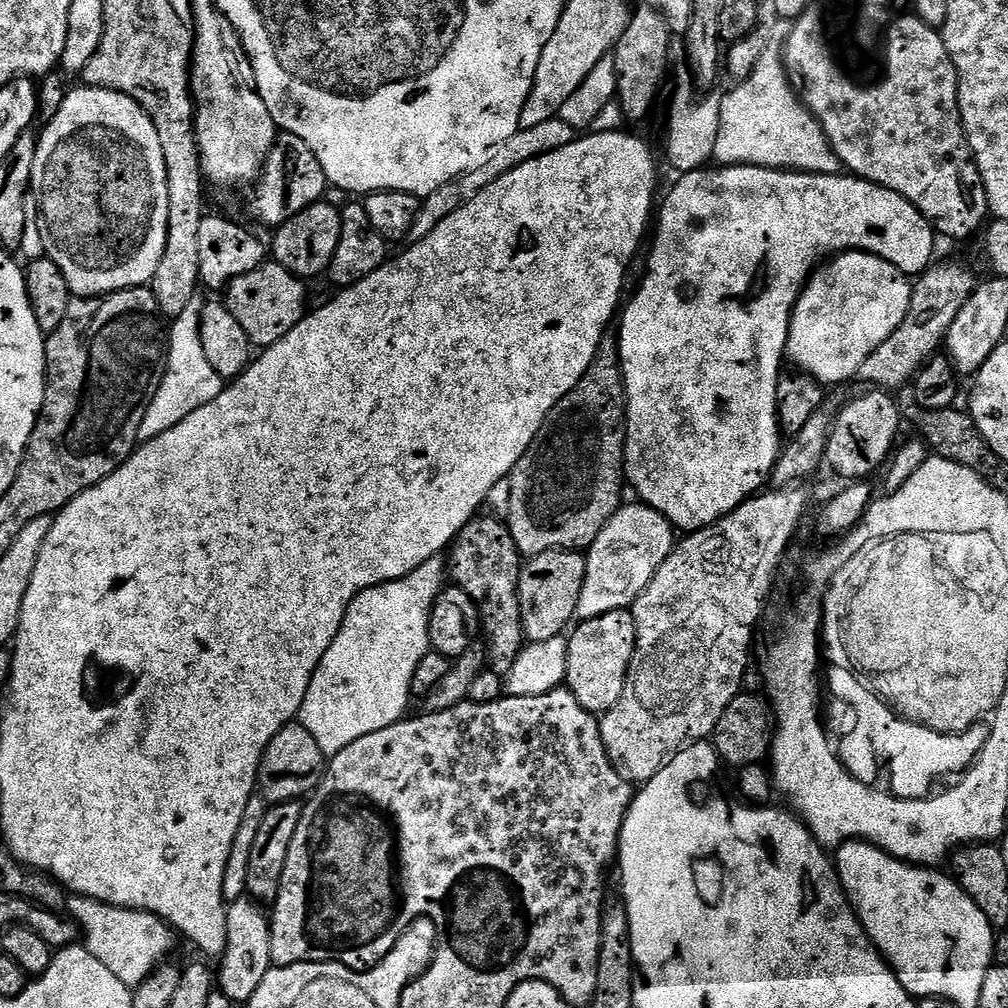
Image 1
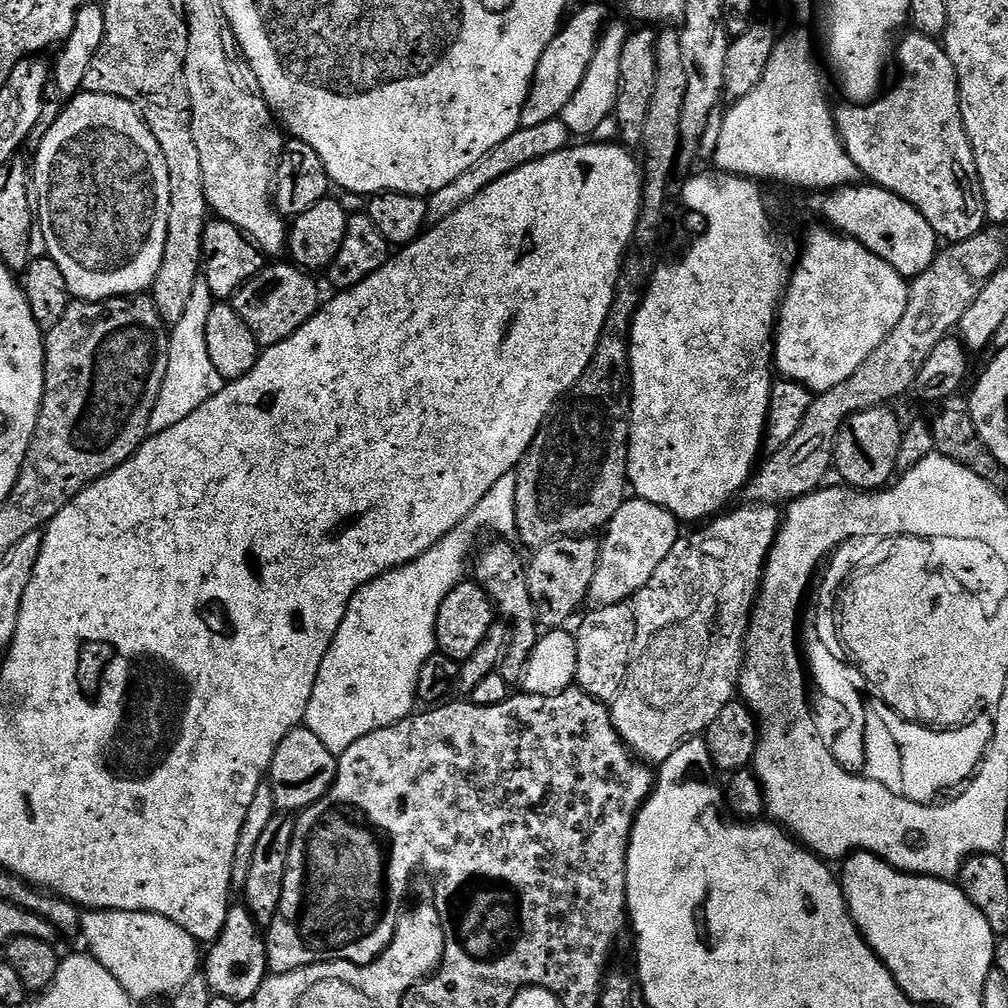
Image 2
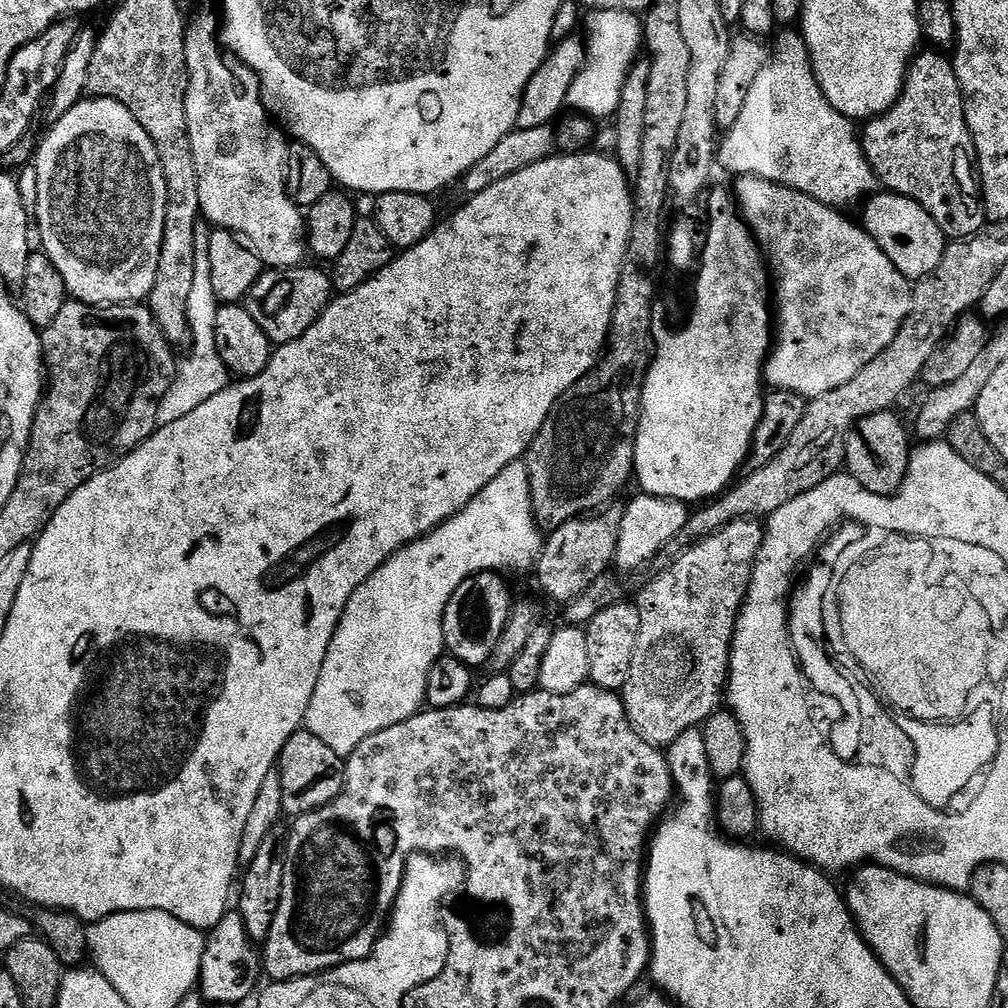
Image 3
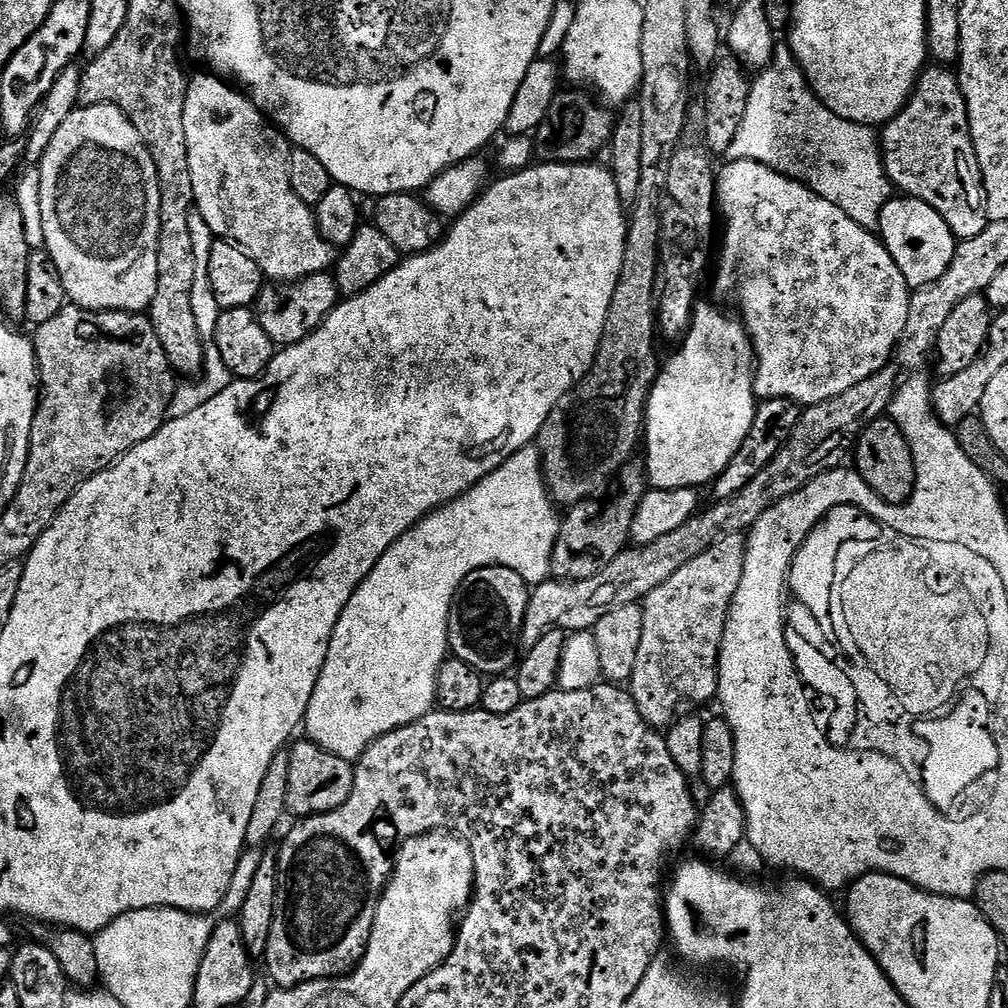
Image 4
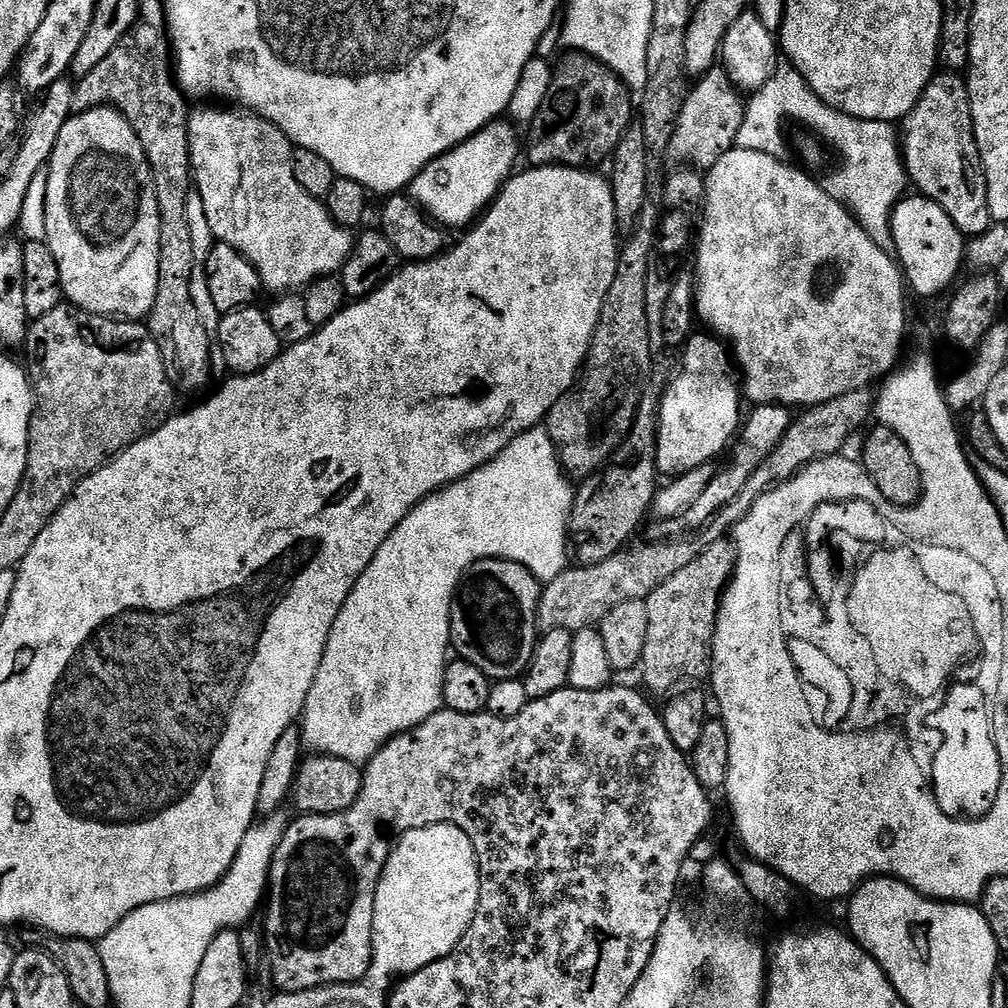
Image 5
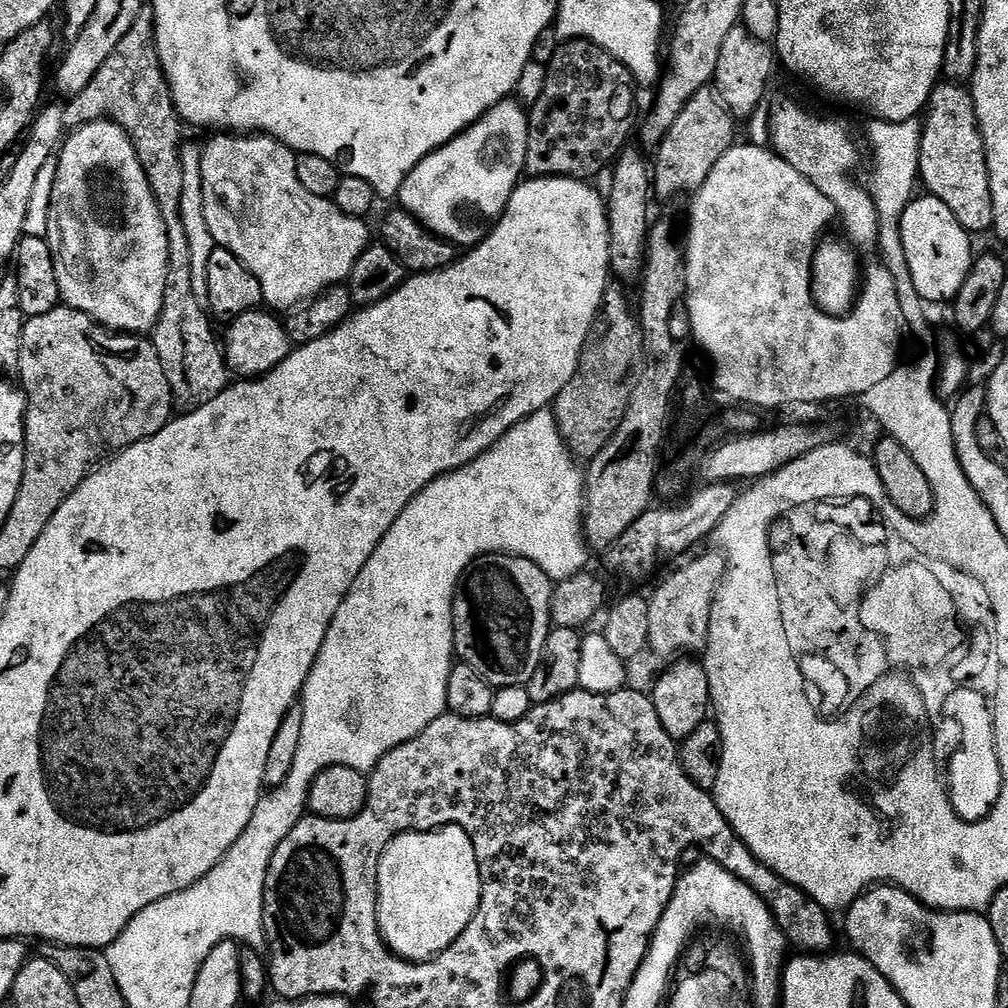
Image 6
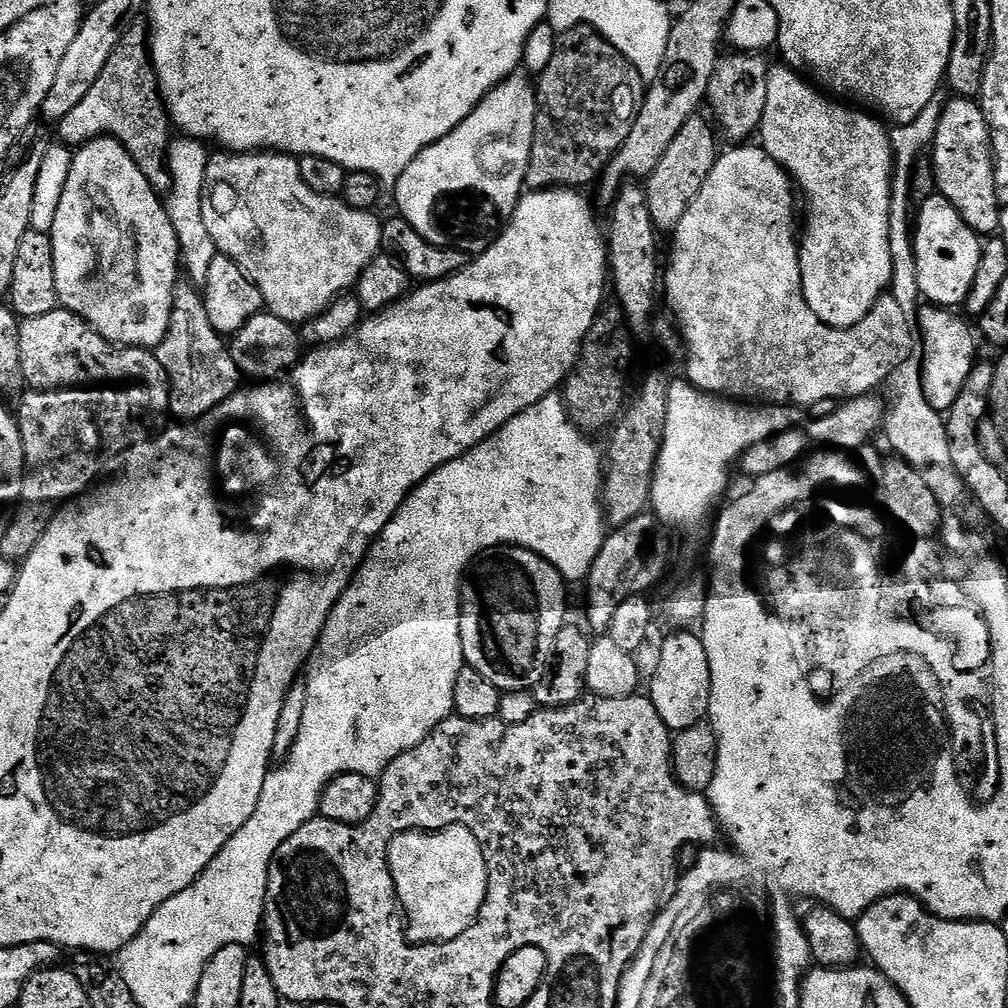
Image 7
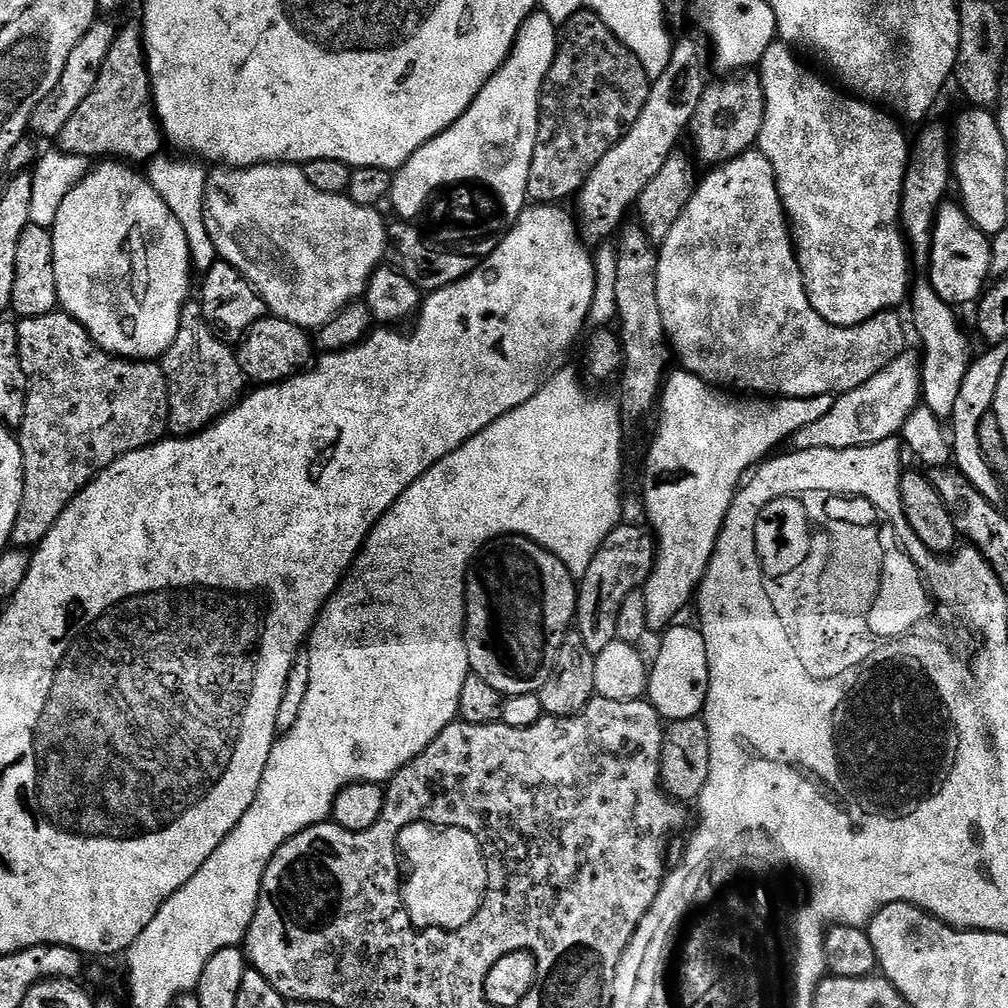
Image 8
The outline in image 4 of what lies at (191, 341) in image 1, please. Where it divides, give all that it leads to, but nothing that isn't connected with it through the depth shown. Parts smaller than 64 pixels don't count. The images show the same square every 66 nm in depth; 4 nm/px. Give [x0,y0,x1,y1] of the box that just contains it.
[166,210,234,420]

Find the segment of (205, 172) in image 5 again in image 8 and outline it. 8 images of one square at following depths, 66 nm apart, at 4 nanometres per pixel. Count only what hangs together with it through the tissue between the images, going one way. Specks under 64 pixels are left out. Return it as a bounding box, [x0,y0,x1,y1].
[204,164,389,330]

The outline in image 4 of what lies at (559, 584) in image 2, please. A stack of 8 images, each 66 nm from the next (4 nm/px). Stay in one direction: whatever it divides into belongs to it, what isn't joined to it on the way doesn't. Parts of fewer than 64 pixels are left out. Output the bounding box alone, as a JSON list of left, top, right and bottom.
[551,462,649,580]

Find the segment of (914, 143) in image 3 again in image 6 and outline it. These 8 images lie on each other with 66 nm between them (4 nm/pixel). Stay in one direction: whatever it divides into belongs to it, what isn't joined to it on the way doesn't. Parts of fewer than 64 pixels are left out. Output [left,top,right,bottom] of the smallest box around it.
[919,82,994,234]

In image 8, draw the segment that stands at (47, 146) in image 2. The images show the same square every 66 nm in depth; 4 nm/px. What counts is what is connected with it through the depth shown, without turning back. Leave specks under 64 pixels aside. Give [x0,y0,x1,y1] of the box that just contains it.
[51,162,194,361]

